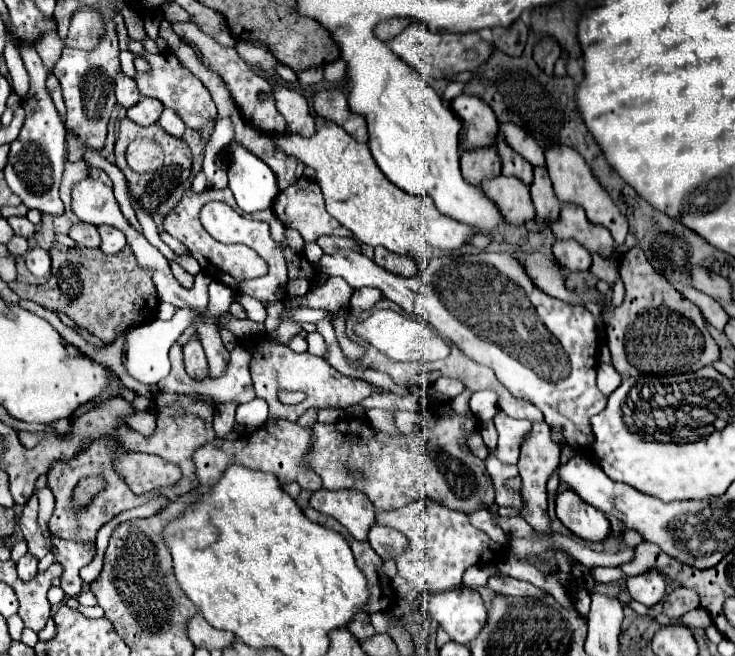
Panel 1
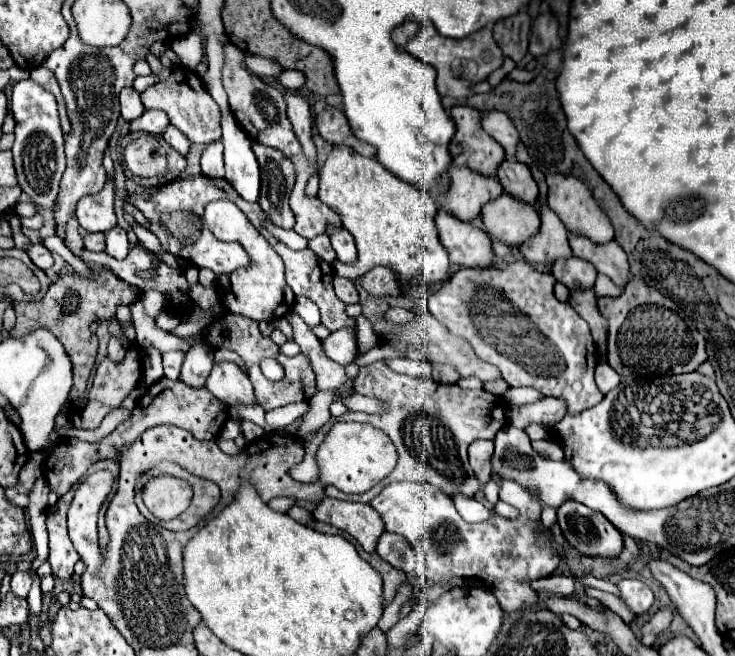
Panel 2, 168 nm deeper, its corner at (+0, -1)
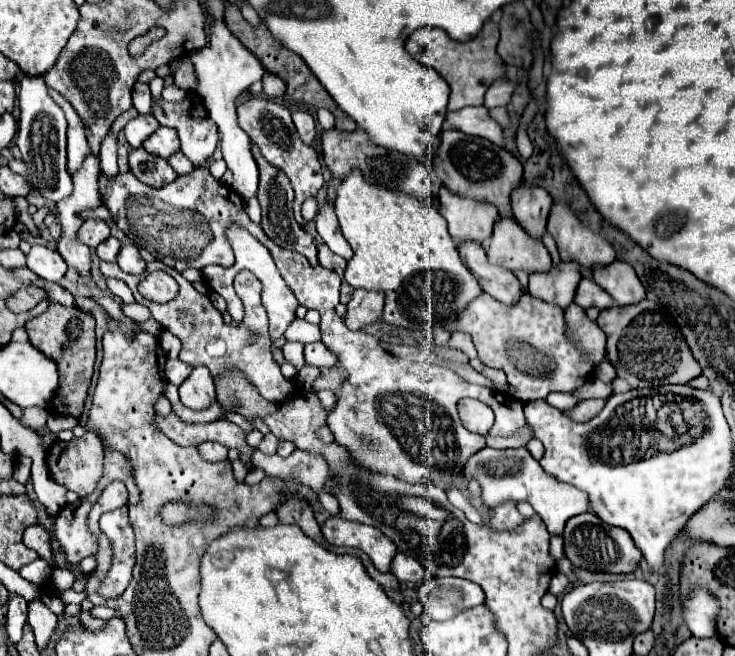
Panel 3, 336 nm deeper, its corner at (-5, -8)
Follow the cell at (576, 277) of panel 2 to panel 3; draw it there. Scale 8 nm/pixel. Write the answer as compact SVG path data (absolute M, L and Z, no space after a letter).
M591 278L581 280L577 294L575 294L575 304L579 304L583 310L587 310L591 306L597 306L599 310L607 310L607 308L615 306L613 298L605 290L601 290L601 286L597 286Z

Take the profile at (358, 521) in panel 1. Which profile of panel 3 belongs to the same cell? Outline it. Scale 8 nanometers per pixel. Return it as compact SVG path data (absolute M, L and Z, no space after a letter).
M333 516L323 524L321 530L329 544L359 548L371 558L371 562L379 572L389 572L389 566L391 566L393 554L397 554L397 548L375 526L367 526L361 522L347 522L339 516Z

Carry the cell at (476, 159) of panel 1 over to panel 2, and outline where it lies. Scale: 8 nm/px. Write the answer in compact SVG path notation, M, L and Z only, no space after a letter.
M452 165L448 171L450 189L438 195L440 207L462 221L470 221L480 215L484 203L496 199L504 189L492 175L474 175L468 167Z

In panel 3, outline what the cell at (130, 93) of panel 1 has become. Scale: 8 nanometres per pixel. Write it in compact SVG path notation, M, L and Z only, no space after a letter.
M141 114L135 120L131 120L123 128L123 132L125 132L125 138L127 138L129 146L135 150L135 148L141 148L141 144L145 142L145 138L149 138L157 128L159 128L159 122L151 114L147 114L147 116Z

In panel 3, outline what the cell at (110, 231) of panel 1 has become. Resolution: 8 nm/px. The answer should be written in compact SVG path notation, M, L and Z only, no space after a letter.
M125 242L119 256L117 256L117 264L123 272L127 274L133 274L133 276L141 276L145 272L145 260L141 258L139 250L135 244L131 242Z

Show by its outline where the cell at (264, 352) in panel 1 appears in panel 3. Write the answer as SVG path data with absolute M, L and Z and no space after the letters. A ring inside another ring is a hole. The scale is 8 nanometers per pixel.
M159 260L147 263L145 272L141 276L129 276L129 274L121 272L117 262L101 262L101 272L103 272L105 278L119 278L119 280L123 280L131 288L131 292L135 296L135 302L141 302L143 306L147 306L151 310L153 318L165 330L169 330L173 336L177 336L181 340L183 348L181 348L179 360L187 362L189 366L207 366L211 376L213 376L213 380L223 370L235 368L235 370L243 372L245 378L257 388L257 392L269 402L283 404L283 402L289 402L291 398L297 396L297 386L291 386L291 382L281 376L279 364L271 356L271 340L269 340L269 334L267 334L267 312L265 312L265 308L261 304L261 282L251 272L243 270L243 272L239 272L235 276L235 292L237 292L237 296L241 298L241 302L245 306L245 318L243 318L243 322L239 326L237 324L225 324L221 312L211 304L211 300L205 294L199 294L191 286L191 282L187 282L179 272L175 272L173 268L165 266ZM154 270L167 272L179 284L179 294L173 300L165 302L165 304L149 302L138 292L139 282L145 278L145 274ZM181 302L189 302L189 316L183 316L179 312L183 308Z

